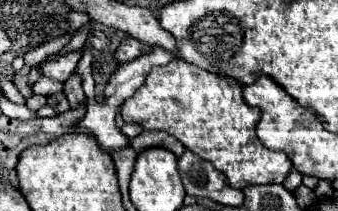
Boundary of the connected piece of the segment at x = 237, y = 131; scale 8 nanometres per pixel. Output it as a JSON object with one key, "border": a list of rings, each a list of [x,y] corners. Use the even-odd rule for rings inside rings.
{"border":[[[173,59],[169,65],[153,67],[147,75],[145,83],[121,105],[121,117],[125,123],[139,123],[145,131],[167,131],[177,137],[189,151],[211,161],[215,169],[225,173],[229,185],[235,189],[243,189],[247,185],[267,185],[267,183],[283,183],[291,171],[291,161],[285,153],[267,149],[255,135],[255,125],[261,119],[261,111],[257,107],[249,107],[243,101],[243,85],[237,79],[215,75],[211,71],[203,71],[197,65],[191,65],[181,59]]]}

